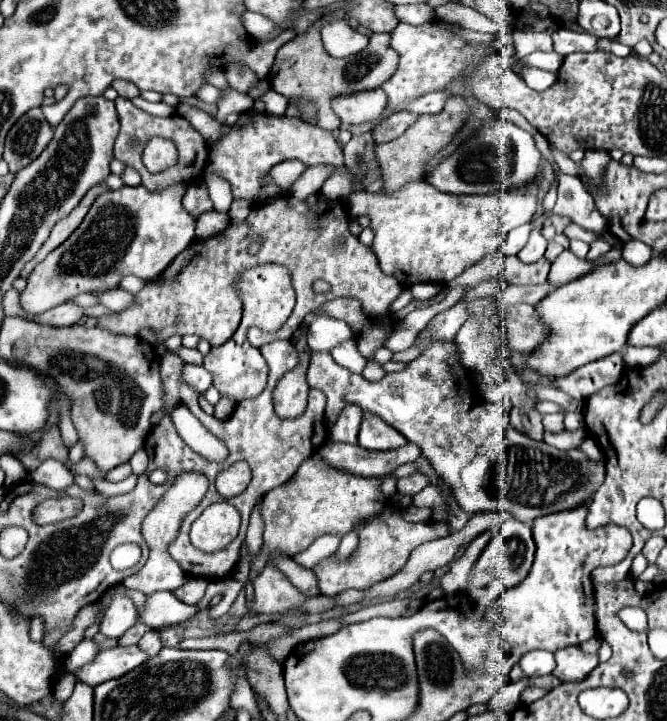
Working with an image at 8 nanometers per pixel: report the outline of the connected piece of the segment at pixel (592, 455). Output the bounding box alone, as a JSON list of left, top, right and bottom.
[580,438,602,462]

